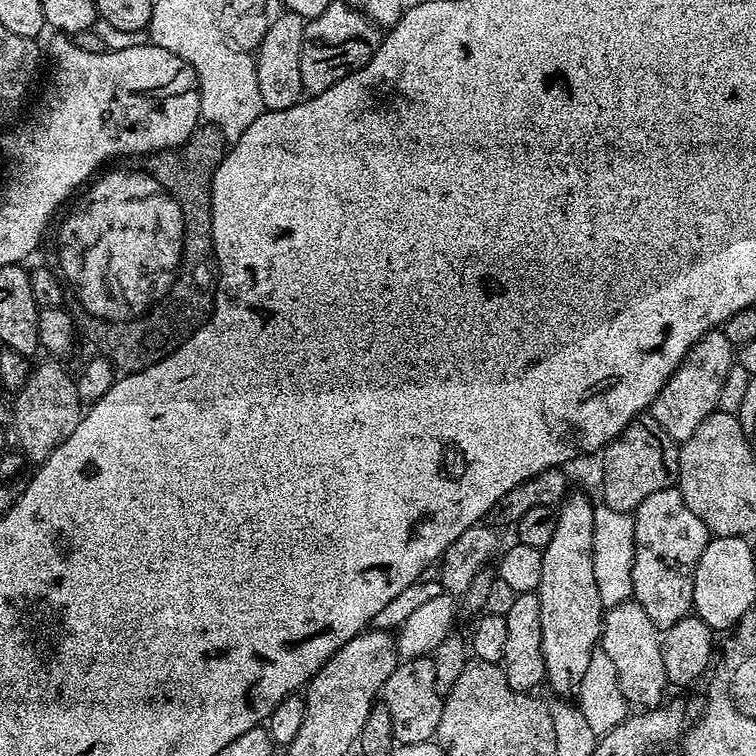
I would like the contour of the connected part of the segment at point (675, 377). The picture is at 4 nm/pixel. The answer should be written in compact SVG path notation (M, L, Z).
M723 330L708 332L686 354L686 358L670 374L666 386L654 398L650 415L656 419L658 426L670 434L670 438L682 442L706 422L706 418L718 409L718 393L726 383L726 373L734 363L734 345L726 338Z

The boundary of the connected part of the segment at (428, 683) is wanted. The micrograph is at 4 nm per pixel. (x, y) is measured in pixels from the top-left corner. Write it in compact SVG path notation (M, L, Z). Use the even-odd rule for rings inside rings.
M414 656L397 663L394 674L386 678L382 702L390 710L394 722L395 743L427 744L436 735L438 718L442 718L444 696L435 685L435 662L432 656Z

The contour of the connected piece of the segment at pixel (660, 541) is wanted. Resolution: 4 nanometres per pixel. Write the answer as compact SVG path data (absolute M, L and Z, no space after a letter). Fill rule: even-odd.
M679 487L658 490L658 494L650 494L650 498L636 508L632 596L656 628L666 630L693 611L694 574L709 539L708 527L686 506Z

